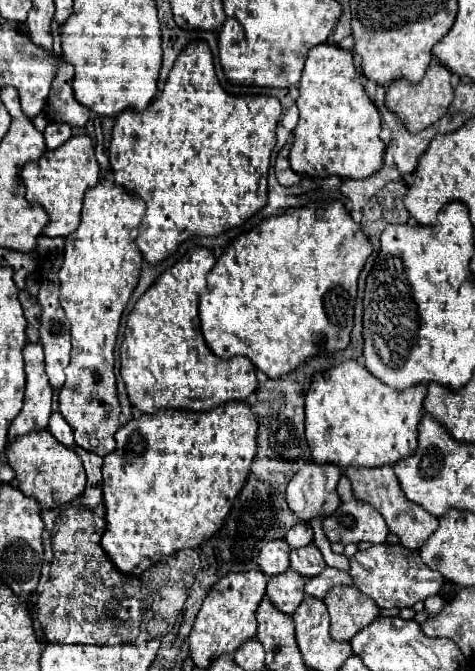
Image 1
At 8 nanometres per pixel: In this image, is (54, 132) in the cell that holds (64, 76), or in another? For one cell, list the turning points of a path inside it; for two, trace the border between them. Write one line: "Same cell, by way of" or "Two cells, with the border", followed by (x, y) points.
Two cells, with the border (49, 120), (56, 122), (65, 122), (67, 125), (70, 125), (72, 127)

